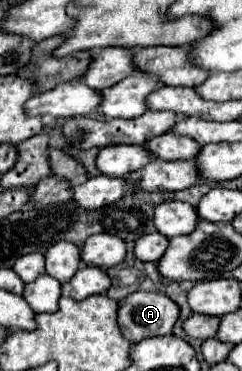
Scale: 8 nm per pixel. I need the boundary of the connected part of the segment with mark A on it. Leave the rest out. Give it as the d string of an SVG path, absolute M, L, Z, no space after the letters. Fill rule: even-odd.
M134 291L120 301L118 327L130 343L170 335L178 319L178 311L178 305L160 291Z

